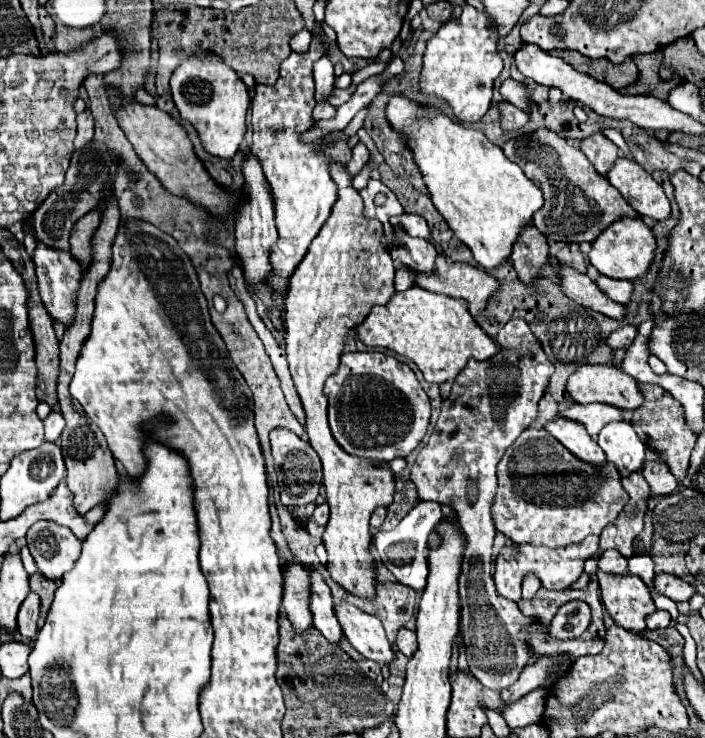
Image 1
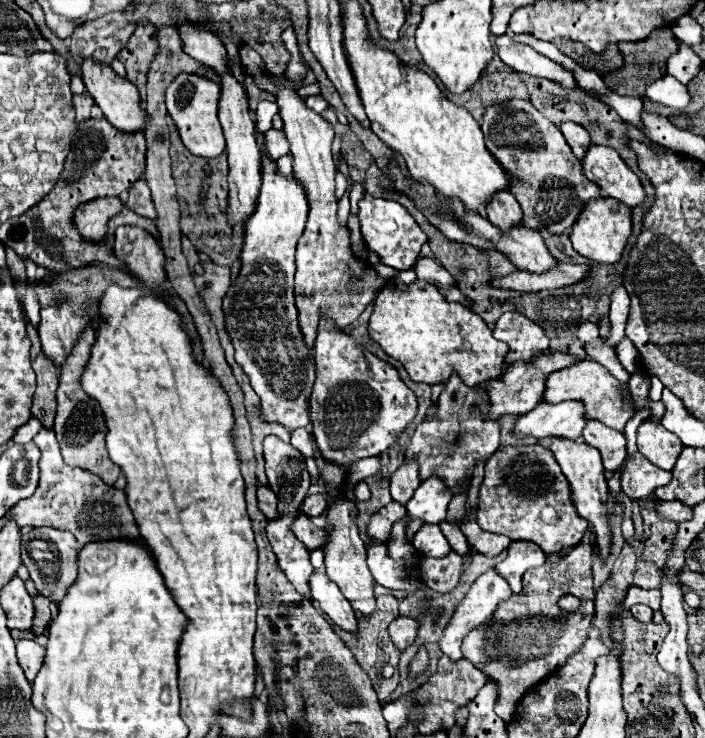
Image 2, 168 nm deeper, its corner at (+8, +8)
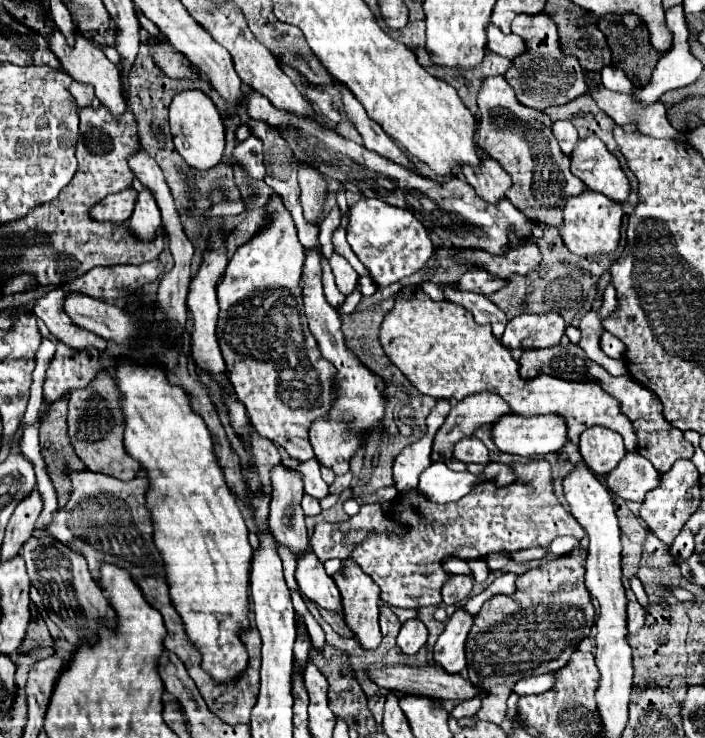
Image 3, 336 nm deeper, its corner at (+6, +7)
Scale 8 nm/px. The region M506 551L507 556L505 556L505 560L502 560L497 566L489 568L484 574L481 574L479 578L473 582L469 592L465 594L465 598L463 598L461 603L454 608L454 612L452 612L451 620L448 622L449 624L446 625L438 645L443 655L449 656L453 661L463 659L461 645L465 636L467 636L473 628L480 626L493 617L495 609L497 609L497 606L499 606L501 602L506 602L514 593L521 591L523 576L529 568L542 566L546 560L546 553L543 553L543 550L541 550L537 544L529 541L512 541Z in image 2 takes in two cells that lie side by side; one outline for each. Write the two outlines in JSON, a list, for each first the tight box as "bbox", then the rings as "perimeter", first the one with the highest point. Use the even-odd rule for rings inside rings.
[{"bbox":[494,540,546,593],"perimeter":[[[522,540],[512,541],[506,551],[505,560],[499,562],[494,568],[507,579],[511,591],[519,593],[525,572],[529,568],[542,566],[546,560],[546,553],[543,553],[537,544]]]},{"bbox":[438,568,513,661],"perimeter":[[[489,568],[484,574],[481,574],[479,578],[473,582],[469,592],[465,594],[465,598],[454,608],[451,620],[444,629],[444,633],[440,638],[441,640],[438,642],[443,655],[449,656],[453,661],[463,659],[461,645],[465,636],[467,636],[473,628],[480,626],[493,617],[497,606],[499,606],[501,602],[509,600],[509,597],[513,594],[513,591],[511,591],[511,588],[508,586],[507,579],[504,578],[504,575],[500,575],[496,568]]]}]

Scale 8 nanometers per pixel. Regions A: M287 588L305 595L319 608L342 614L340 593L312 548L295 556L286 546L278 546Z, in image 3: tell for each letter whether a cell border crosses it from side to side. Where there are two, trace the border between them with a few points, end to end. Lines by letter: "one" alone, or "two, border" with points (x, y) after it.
A: two, border (296, 556), (293, 576), (303, 594)

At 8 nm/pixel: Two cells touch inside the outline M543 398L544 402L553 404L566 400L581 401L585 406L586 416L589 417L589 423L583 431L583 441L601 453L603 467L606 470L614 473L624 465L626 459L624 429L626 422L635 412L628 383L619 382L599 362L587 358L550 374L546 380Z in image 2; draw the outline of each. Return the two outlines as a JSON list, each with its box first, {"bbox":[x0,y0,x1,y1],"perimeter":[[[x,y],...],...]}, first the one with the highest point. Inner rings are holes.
[{"bbox":[543,358,635,433],"perimeter":[[[588,358],[550,374],[546,380],[543,398],[544,402],[553,404],[566,400],[581,401],[585,406],[585,413],[589,419],[600,420],[605,426],[621,433],[624,433],[626,422],[634,416],[635,412],[628,383],[619,382],[599,362]]]},{"bbox":[583,419,626,472],"perimeter":[[[589,419],[583,431],[583,441],[597,448],[601,453],[603,467],[615,472],[626,459],[626,439],[624,433],[605,426],[600,420]]]}]

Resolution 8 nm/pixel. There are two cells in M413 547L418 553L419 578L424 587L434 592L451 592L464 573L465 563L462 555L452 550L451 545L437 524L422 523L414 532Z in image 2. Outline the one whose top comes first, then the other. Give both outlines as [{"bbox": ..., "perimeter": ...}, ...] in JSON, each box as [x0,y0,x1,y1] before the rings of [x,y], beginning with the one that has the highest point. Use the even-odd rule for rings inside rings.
[{"bbox":[412,523,452,558],"perimeter":[[[422,523],[421,528],[414,532],[412,544],[419,558],[441,558],[452,549],[441,528],[432,523]]]},{"bbox":[417,549,465,593],"perimeter":[[[451,549],[441,558],[420,557],[417,567],[424,587],[434,592],[448,593],[458,585],[465,565],[462,555]]]}]

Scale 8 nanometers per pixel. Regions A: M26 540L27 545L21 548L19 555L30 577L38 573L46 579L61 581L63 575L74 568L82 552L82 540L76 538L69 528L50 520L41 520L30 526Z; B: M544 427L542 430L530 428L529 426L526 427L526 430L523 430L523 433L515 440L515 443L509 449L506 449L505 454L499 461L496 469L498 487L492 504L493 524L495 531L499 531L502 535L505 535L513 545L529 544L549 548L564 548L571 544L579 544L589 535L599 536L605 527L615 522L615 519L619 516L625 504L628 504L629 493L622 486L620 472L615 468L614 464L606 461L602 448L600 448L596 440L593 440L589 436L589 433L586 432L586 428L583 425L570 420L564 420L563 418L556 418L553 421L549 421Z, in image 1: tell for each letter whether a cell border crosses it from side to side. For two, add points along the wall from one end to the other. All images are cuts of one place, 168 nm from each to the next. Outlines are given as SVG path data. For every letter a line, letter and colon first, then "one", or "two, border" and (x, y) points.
A: two, border (27, 545), (32, 559), (37, 572)
B: two, border (543, 429), (546, 429), (580, 459), (594, 466), (606, 463)

